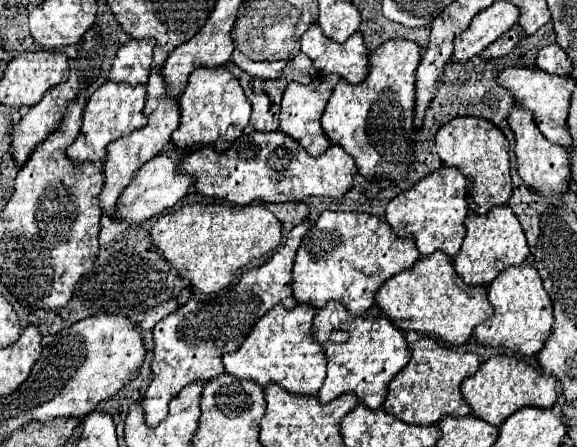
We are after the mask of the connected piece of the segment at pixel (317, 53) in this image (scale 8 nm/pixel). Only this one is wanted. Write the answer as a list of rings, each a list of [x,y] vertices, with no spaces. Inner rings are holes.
[[[315,23],[303,33],[301,51],[311,57],[321,75],[337,73],[349,83],[359,83],[367,77],[369,51],[361,33],[353,33],[345,43],[337,43],[327,39]]]

